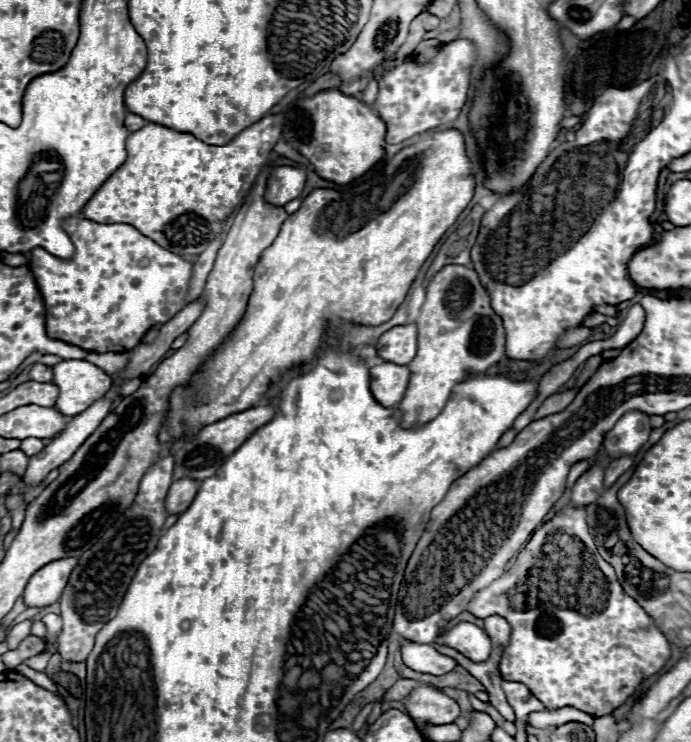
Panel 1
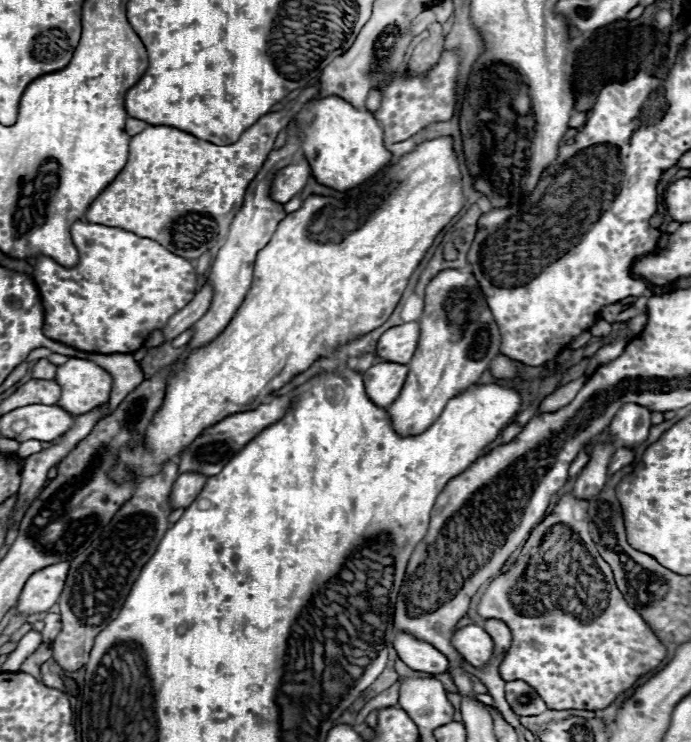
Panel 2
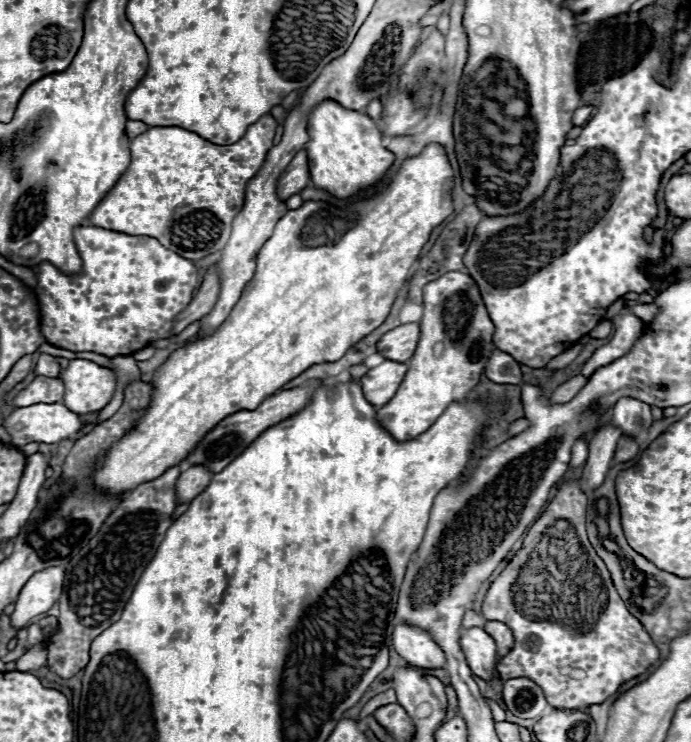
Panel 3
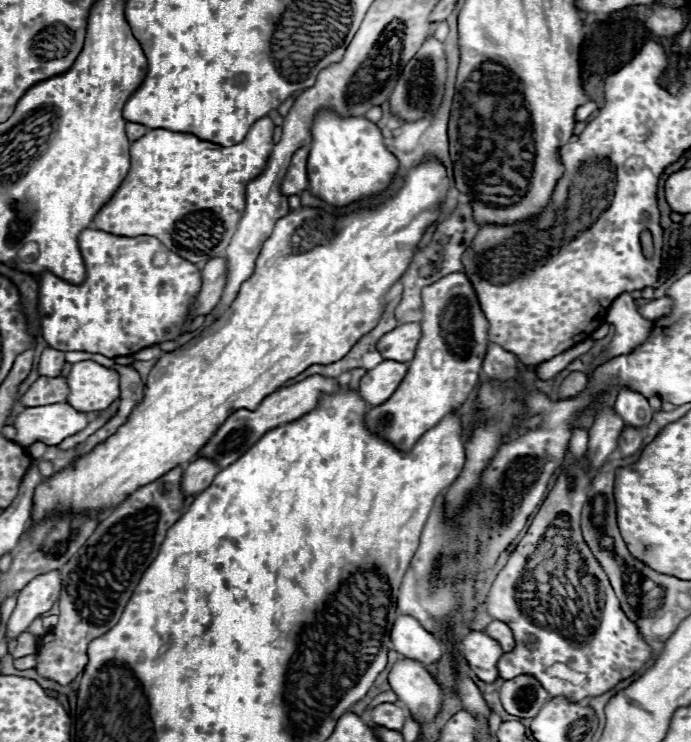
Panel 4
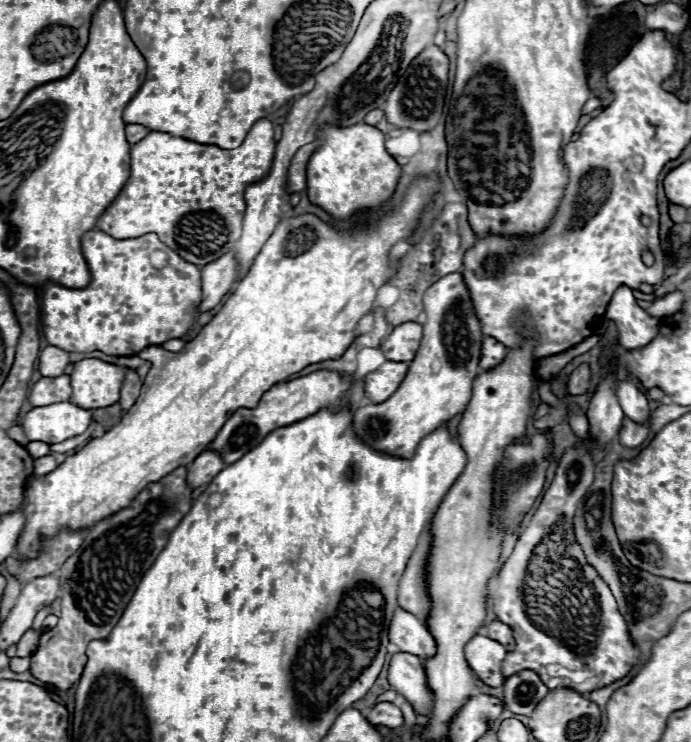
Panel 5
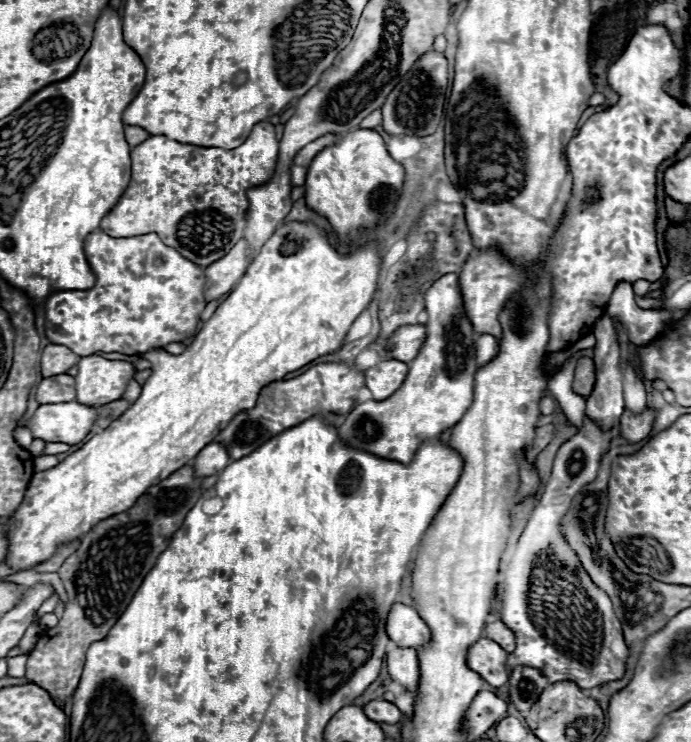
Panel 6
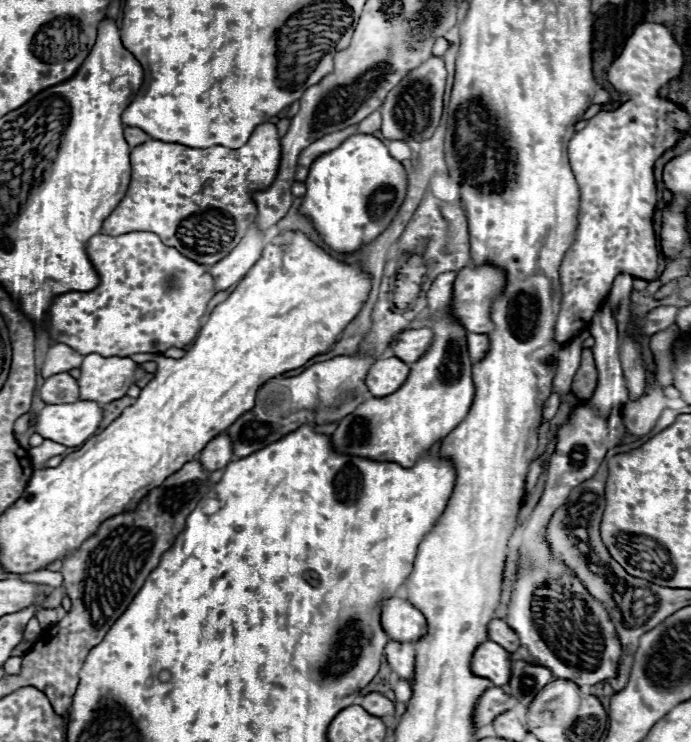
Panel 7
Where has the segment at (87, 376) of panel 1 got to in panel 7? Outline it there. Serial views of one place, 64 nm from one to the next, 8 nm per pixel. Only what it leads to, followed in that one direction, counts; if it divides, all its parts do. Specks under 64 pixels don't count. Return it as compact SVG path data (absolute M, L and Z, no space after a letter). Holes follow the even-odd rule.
M98 354L84 356L80 372L80 398L98 404L120 400L128 388L146 374L146 370L130 358L102 358Z

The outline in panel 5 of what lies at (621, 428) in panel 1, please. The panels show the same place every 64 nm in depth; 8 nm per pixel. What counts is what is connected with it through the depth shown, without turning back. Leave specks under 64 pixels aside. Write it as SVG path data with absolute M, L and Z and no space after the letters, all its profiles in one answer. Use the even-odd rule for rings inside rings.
M626 376L620 382L618 398L620 398L620 406L622 406L624 414L630 420L634 420L634 422L646 422L646 418L650 418L646 394L638 388L638 384L636 384L636 380L632 376Z

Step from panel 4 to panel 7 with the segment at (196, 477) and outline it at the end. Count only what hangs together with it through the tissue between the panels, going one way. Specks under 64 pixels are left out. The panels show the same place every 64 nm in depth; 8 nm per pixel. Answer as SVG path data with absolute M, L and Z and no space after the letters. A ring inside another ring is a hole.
M220 434L212 438L206 448L200 452L200 464L206 472L214 472L224 468L232 460L232 438L228 434Z

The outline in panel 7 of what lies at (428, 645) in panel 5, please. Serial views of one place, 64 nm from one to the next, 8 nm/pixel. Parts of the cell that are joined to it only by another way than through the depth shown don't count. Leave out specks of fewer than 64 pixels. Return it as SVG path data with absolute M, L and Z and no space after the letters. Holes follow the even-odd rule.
M400 596L382 602L382 628L390 638L400 642L416 642L426 634L426 618L422 612Z

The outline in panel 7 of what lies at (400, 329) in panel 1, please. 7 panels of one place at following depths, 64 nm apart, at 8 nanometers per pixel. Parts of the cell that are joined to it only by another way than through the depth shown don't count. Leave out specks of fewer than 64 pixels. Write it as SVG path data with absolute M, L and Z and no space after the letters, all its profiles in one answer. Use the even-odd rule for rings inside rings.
M426 326L414 330L402 330L392 344L392 354L408 364L416 362L432 346L432 340L434 332Z

